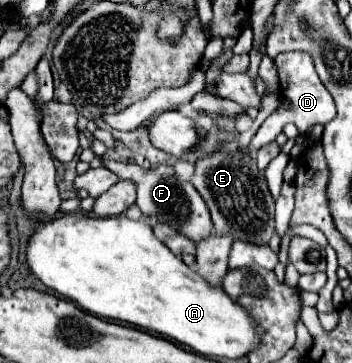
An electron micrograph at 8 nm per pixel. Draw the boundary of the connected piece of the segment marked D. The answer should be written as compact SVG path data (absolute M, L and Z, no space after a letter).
M286 52L276 57L276 68L279 77L282 96L286 100L286 108L277 109L260 126L257 133L249 144L249 150L259 149L261 146L275 141L277 136L282 133L284 124L294 122L300 130L300 134L306 134L306 130L314 124L328 124L334 114L332 114L332 96L326 90L326 86L320 82L314 62L306 52Z

